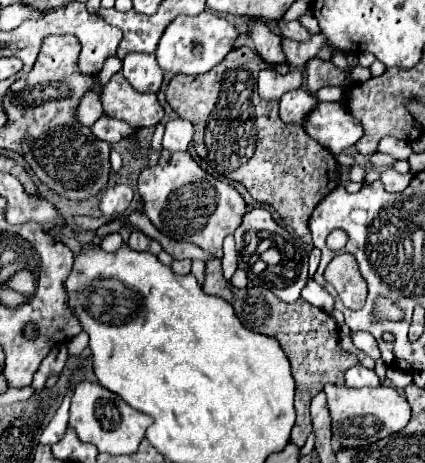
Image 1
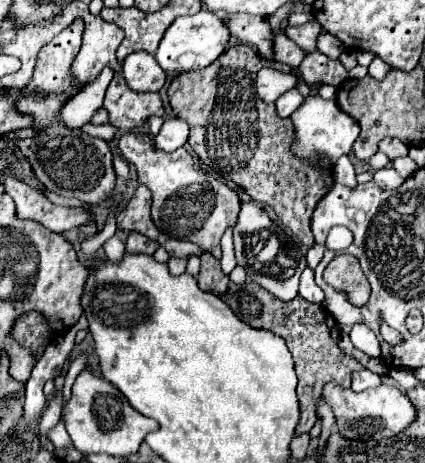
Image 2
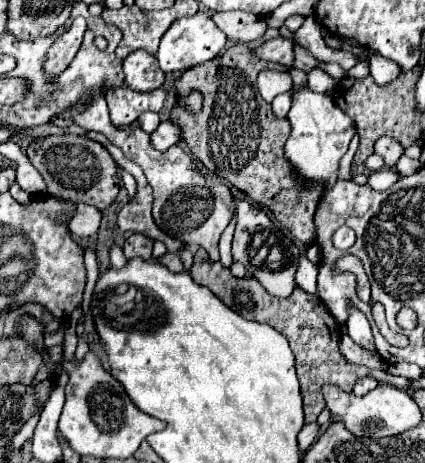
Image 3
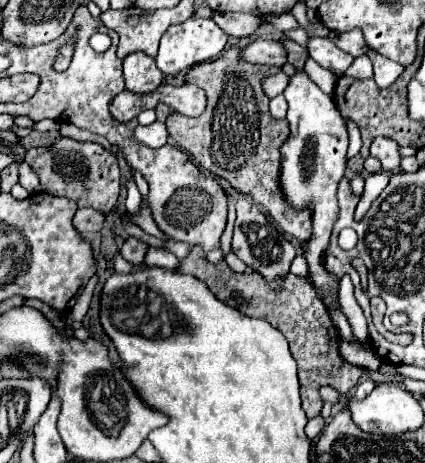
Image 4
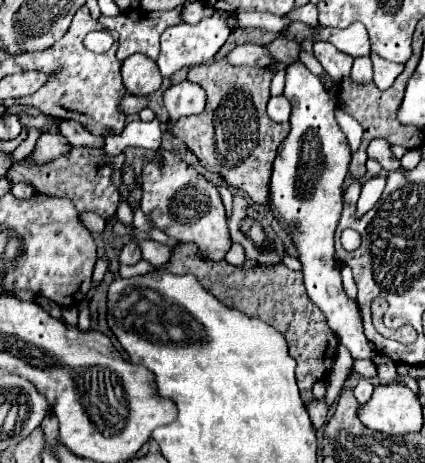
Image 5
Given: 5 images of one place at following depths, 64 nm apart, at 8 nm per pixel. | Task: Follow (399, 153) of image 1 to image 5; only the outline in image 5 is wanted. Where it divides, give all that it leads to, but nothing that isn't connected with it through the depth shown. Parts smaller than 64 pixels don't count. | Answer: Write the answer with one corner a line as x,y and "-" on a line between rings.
376,138
376,140
370,142
370,146
368,146
368,158
378,160
382,164
382,168
388,170
388,172
400,168
400,160
392,156
390,144
386,140
382,140
382,138

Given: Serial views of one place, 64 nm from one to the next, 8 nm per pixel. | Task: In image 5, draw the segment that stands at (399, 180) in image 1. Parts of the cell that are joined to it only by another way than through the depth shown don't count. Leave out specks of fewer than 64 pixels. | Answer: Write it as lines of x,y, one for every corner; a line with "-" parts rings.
380,174
380,176
370,178
370,180
364,182
362,194
360,194
358,204
356,204
358,214
368,212
368,210
380,200
380,196
382,196
382,192
384,192
384,186
386,186
386,176
384,176
384,174

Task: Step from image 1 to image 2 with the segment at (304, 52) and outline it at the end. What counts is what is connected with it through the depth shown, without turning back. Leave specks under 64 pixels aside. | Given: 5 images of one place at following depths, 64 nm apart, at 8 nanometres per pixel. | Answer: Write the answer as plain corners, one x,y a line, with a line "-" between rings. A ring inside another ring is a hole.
322,30
318,36
318,48
322,54
326,54
332,60
336,60
340,56
340,52
344,52
344,44
326,30
-
276,34
274,44
272,44
272,60
288,64
292,70
300,66
300,60
304,58
304,50
296,48
292,40
288,40
286,34

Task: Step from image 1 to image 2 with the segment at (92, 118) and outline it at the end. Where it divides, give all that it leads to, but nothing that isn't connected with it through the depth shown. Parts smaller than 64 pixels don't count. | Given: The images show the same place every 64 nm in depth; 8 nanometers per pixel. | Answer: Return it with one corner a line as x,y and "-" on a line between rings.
104,68
102,74
88,86
84,86
62,110
60,110
60,120
68,128
80,128
90,122
92,114
102,106
104,92
112,80
114,72
110,68

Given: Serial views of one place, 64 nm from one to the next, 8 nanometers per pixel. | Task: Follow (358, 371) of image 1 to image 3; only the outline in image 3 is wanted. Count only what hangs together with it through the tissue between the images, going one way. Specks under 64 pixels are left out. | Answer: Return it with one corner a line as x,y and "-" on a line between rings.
366,376
366,378
360,378
360,380
356,382
356,386
354,386
354,394
356,394
356,396
364,396
366,392
374,390
376,386
378,386
378,382
376,382
374,378
370,378
370,376

